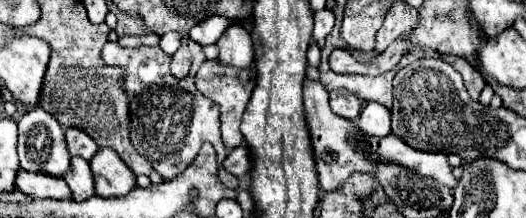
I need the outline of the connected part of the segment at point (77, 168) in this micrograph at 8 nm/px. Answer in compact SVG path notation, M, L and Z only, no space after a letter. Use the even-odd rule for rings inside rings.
M73 156L71 158L71 168L63 178L69 184L75 202L83 202L83 200L87 200L95 194L93 174L91 174L91 168L89 168L87 160L83 160L79 156Z

